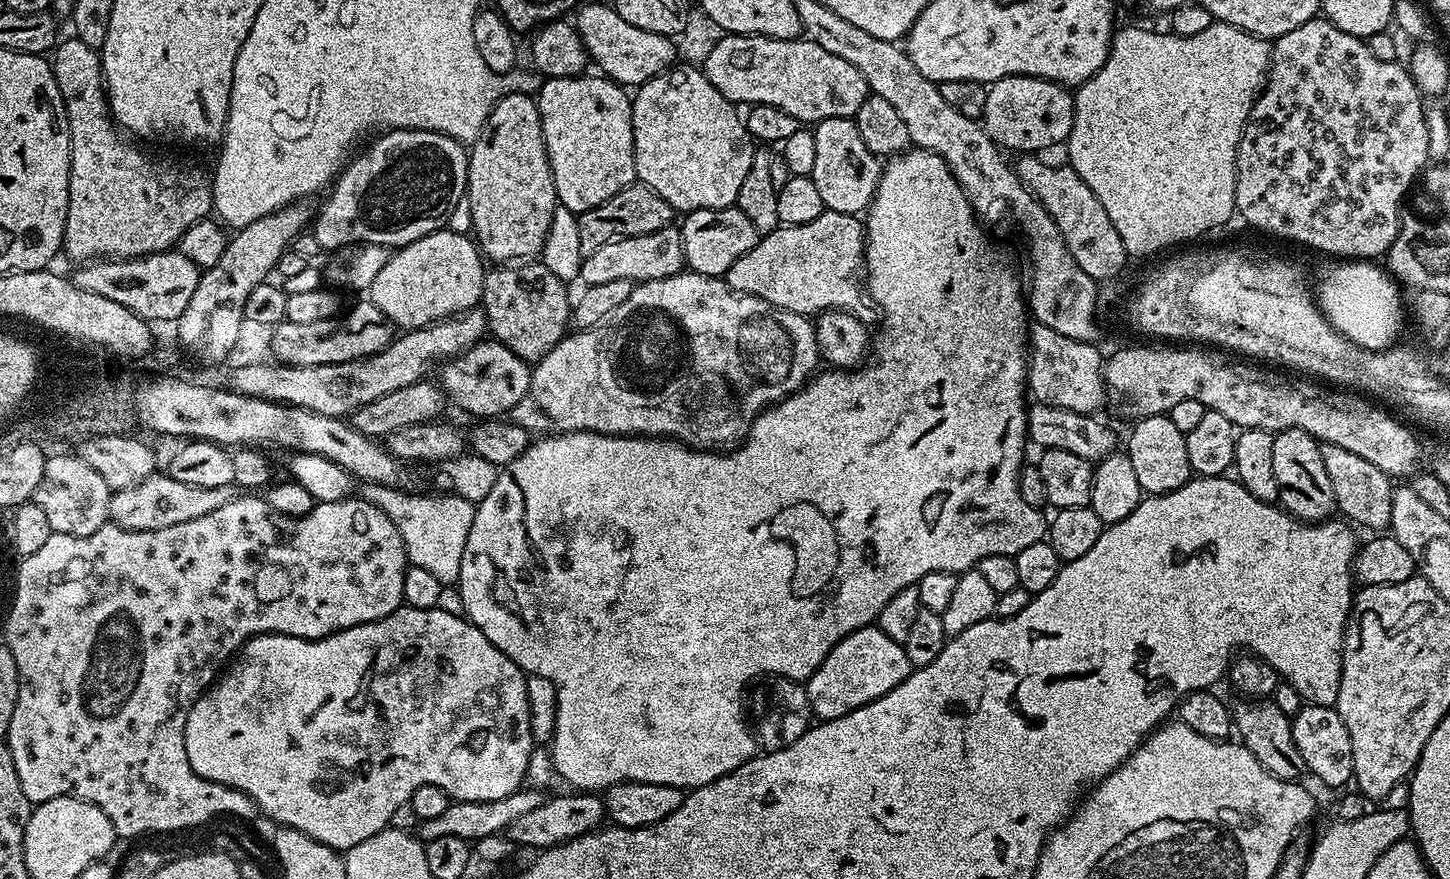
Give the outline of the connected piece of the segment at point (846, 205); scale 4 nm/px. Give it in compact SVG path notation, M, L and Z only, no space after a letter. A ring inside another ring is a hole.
M843 116L820 121L814 128L814 147L814 170L811 177L825 209L851 216L867 213L878 190L882 164L866 146L866 142L862 142L862 134L858 134L855 119Z

